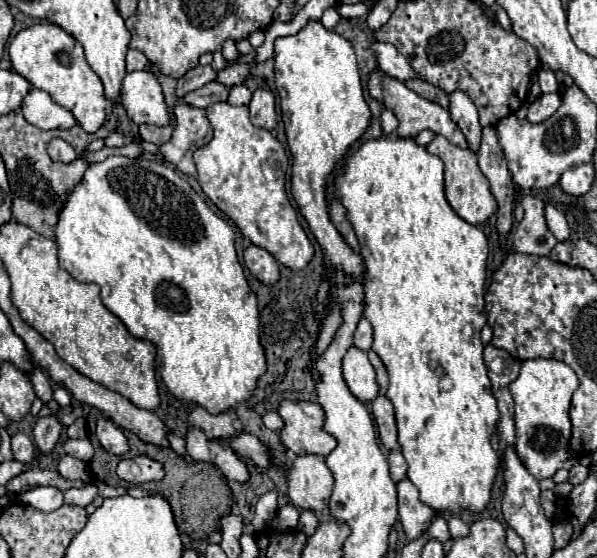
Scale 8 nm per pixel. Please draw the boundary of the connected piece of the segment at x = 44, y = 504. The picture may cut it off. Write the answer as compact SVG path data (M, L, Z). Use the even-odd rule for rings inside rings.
M38 486L22 494L22 502L40 510L40 512L54 512L64 504L62 492L54 486Z

